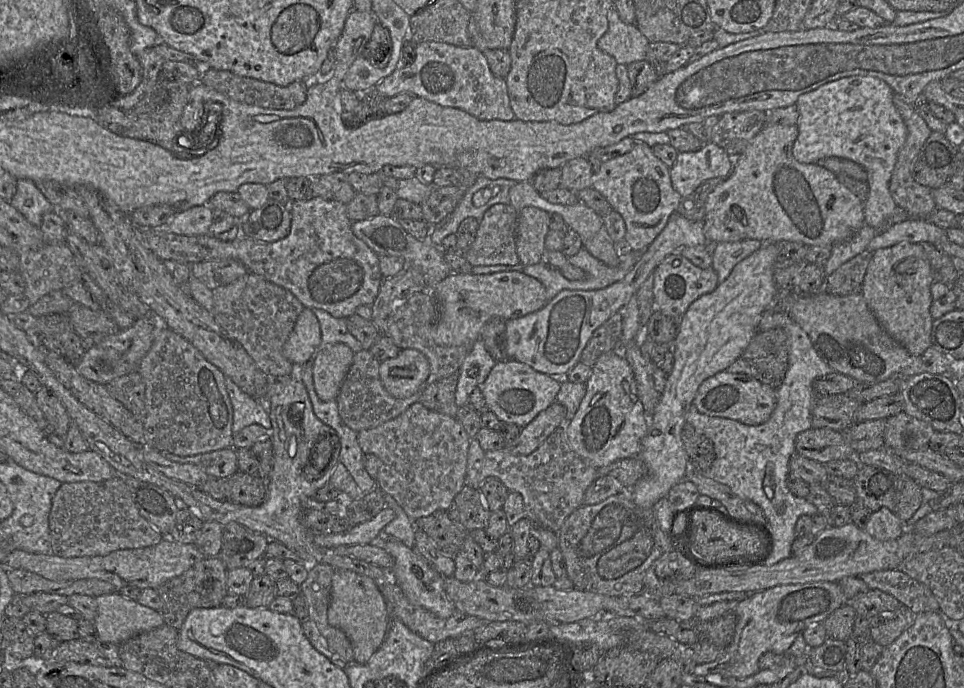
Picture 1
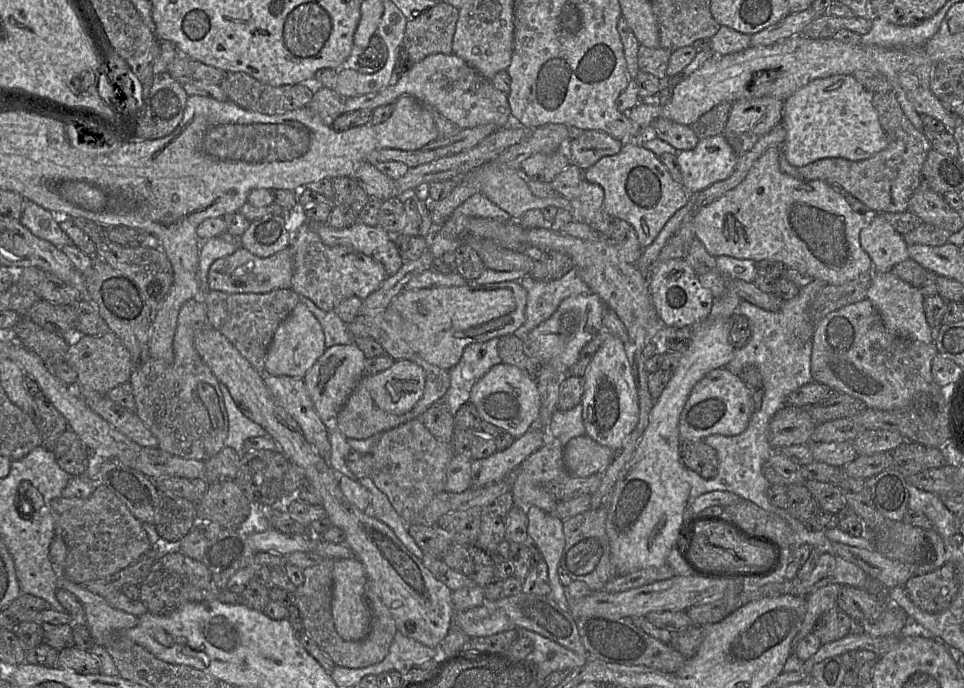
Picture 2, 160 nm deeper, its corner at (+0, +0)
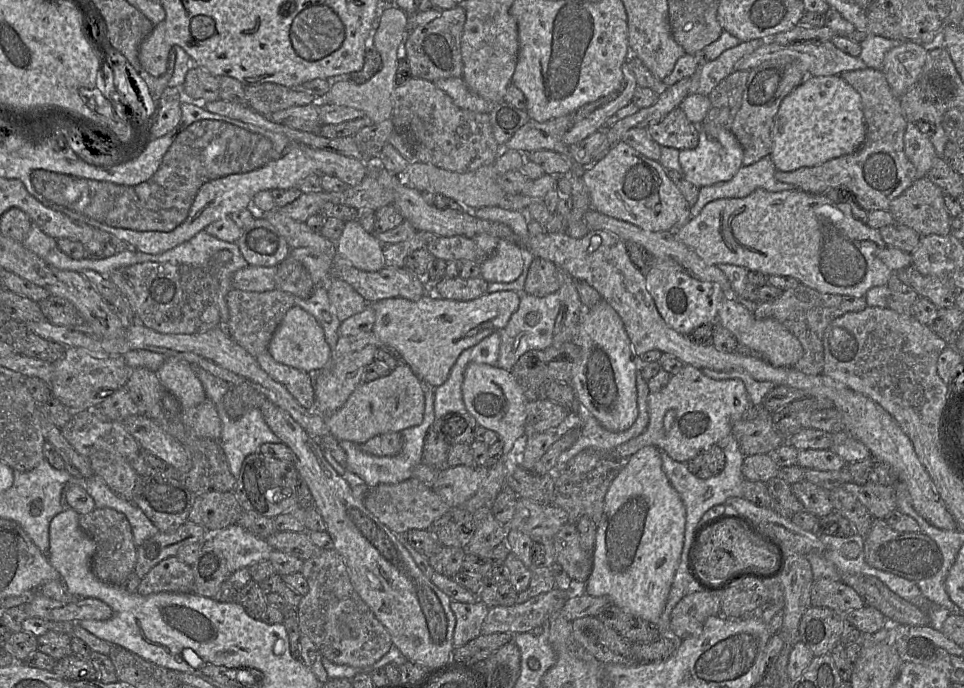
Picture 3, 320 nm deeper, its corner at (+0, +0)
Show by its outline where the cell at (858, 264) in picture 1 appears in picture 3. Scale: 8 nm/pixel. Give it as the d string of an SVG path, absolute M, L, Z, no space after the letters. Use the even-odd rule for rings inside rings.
M800 283L795 288L784 290L775 300L759 302L754 315L757 319L772 318L785 326L800 341L802 358L793 366L807 375L821 375L824 368L823 335L827 326L848 312L860 312L867 307L865 297L826 294Z

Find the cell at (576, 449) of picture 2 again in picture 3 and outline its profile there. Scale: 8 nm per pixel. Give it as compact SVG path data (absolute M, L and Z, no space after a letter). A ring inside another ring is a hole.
M685 364L679 372L672 375L668 384L661 391L656 393L650 392L647 402L649 424L644 433L617 446L609 454L602 454L594 449L583 450L570 459L565 467L575 474L586 473L594 469L603 457L626 460L641 448L649 445L656 446L661 451L665 451L677 462L687 463L703 450L707 450L727 437L731 433L732 426L737 421L745 418L751 404L745 385L740 379L716 380L706 376L702 370ZM669 411L674 412L674 421L669 428L665 428L664 419Z

